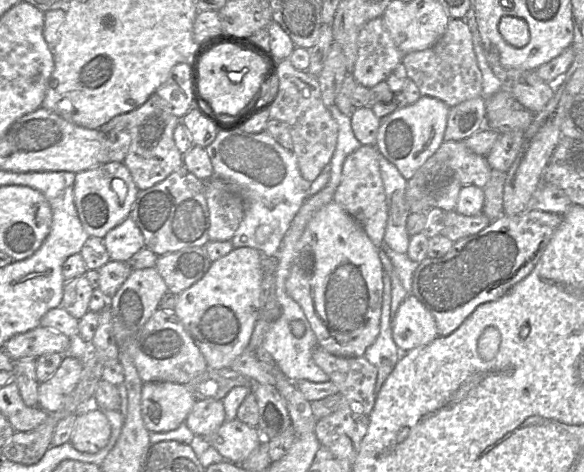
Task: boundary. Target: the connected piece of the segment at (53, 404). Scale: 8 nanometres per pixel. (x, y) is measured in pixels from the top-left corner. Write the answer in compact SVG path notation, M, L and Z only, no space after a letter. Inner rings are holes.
M64 355L63 361L54 375L39 383L38 407L55 412L64 407L66 397L76 388L83 370L81 360Z

